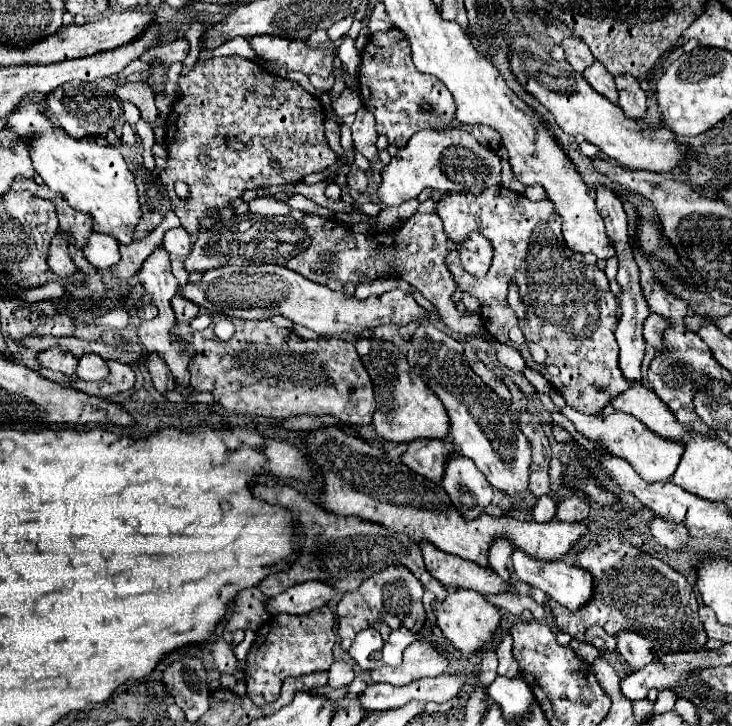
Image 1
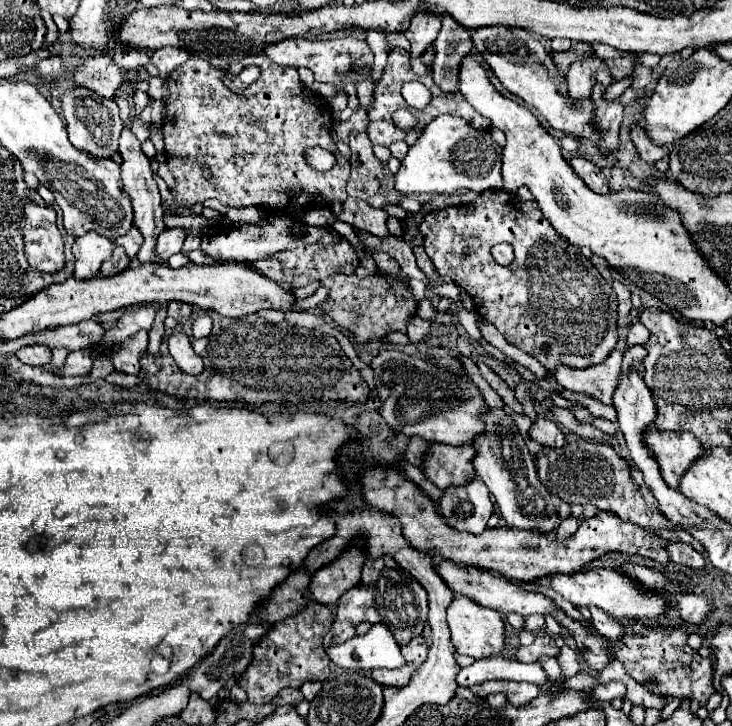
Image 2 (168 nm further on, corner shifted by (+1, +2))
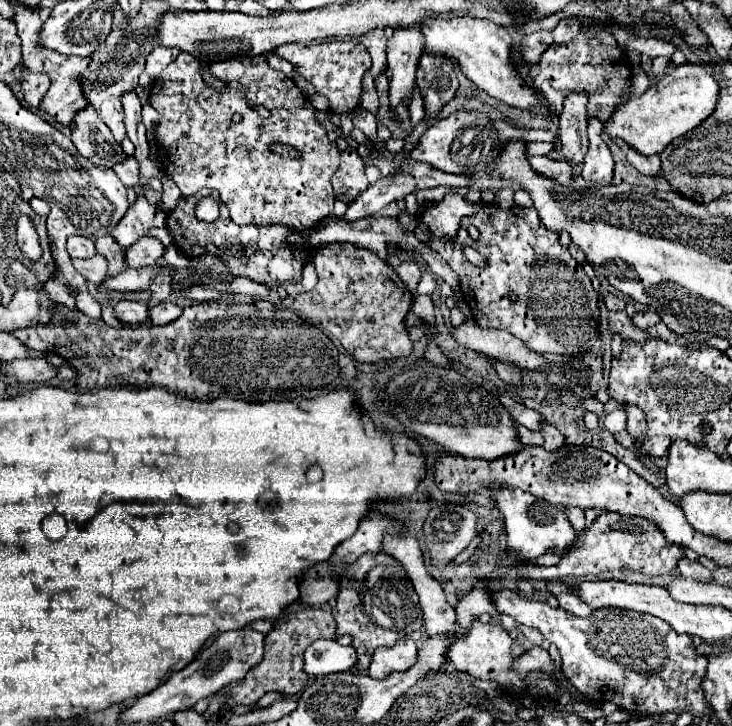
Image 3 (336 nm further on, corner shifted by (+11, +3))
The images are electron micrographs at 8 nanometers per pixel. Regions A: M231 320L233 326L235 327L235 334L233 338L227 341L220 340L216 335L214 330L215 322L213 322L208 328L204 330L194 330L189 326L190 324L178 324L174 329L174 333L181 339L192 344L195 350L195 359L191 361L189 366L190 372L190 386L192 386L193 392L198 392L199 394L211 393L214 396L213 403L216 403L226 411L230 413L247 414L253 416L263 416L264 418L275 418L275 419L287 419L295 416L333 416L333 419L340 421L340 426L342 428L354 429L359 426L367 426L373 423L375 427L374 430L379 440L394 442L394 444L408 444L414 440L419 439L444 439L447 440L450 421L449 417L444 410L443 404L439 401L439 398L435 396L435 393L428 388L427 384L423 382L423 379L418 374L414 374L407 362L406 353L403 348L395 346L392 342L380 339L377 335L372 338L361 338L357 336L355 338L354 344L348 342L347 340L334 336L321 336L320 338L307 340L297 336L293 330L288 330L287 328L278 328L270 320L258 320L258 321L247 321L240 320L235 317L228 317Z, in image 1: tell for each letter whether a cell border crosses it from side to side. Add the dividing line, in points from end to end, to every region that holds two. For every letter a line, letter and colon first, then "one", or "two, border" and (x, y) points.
A: two, border (354, 344), (358, 357), (372, 381), (375, 394), (375, 409), (371, 416), (372, 422)

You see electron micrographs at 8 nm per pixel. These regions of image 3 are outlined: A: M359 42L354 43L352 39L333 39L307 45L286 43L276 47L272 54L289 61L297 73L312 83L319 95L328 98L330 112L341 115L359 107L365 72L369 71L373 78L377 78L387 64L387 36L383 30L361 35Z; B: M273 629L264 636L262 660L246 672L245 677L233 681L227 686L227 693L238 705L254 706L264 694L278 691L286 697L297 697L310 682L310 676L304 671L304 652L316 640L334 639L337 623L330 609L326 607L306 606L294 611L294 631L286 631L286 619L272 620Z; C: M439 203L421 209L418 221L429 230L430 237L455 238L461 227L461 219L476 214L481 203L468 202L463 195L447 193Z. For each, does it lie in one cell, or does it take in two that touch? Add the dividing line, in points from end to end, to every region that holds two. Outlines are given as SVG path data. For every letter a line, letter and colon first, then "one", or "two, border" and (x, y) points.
A: two, border (360, 43), (365, 46), (369, 53), (370, 66), (368, 70)
B: one
C: one

